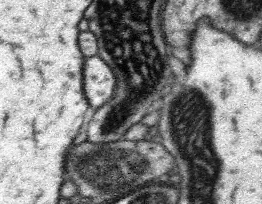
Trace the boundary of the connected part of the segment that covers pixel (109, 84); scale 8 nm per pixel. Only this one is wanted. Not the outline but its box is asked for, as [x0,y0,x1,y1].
[85,55,118,111]

